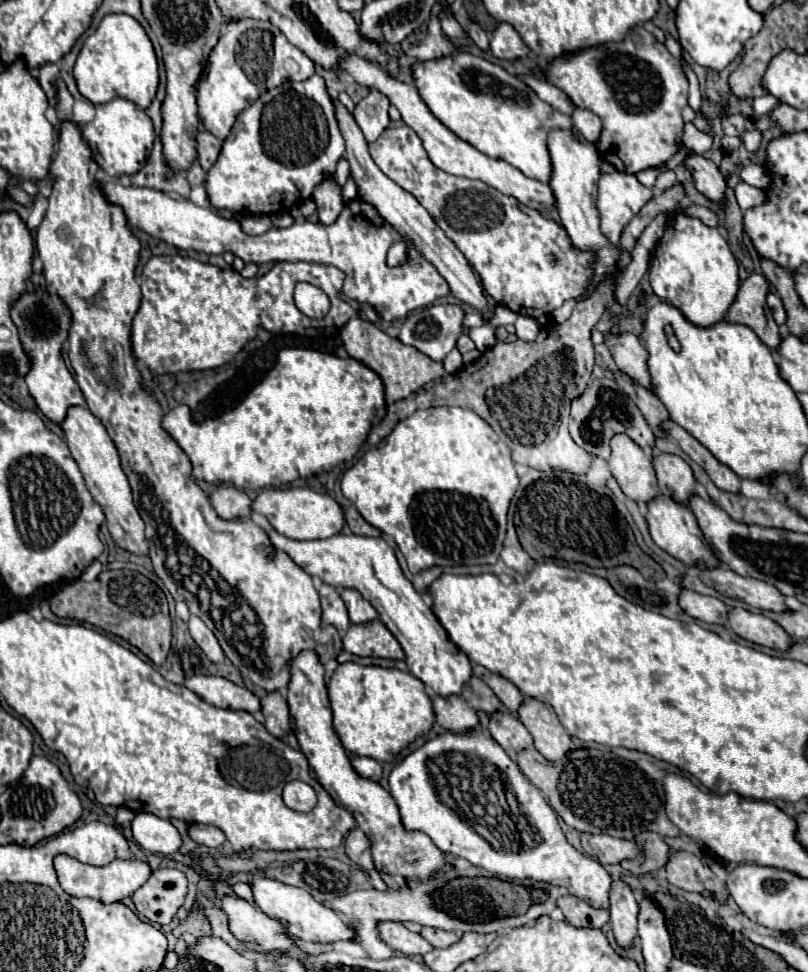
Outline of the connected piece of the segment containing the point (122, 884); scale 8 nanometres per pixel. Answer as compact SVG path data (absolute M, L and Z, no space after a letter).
M59 855L55 859L55 869L57 869L57 877L61 887L75 897L93 897L93 899L101 899L103 903L113 903L113 901L121 901L123 897L129 897L137 887L141 887L149 875L151 875L151 867L147 861L139 861L139 859L115 859L105 867L91 867L85 863L77 863L75 859L67 857L67 855Z

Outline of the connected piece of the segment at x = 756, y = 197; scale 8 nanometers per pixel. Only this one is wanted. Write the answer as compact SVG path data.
M739 183L735 187L735 197L737 197L737 203L741 207L741 211L747 211L751 207L757 207L757 205L763 205L765 203L765 191L753 187L753 185L747 185L747 183Z

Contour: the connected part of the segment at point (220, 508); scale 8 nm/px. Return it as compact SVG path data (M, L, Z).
M219 487L211 493L211 503L223 519L247 519L251 517L251 499L245 491L239 491L235 487Z

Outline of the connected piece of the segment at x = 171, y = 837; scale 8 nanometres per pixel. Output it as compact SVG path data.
M137 811L131 821L131 833L135 841L151 853L175 855L181 847L181 837L169 819L161 819L153 813Z

